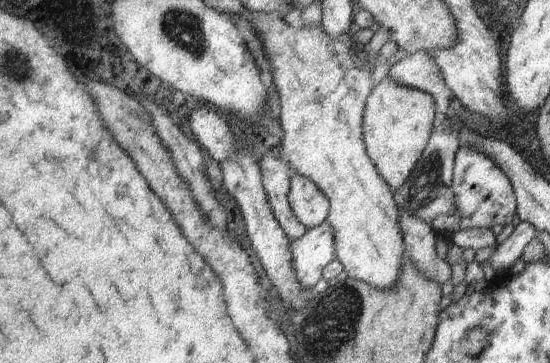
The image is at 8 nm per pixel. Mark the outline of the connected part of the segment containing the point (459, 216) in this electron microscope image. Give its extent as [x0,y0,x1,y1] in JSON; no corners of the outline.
[429,148,515,238]

